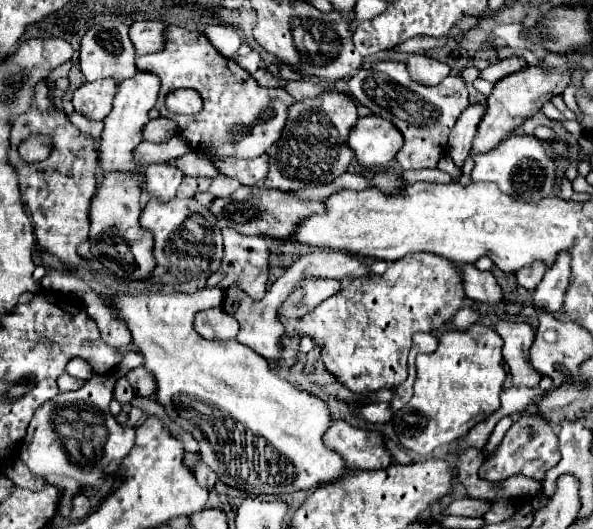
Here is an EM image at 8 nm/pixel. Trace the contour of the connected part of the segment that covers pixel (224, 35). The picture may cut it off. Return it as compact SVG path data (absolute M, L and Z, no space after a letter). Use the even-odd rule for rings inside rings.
M205 28L207 38L211 38L211 44L227 58L233 58L237 54L237 50L241 48L241 36L227 30L227 28Z

